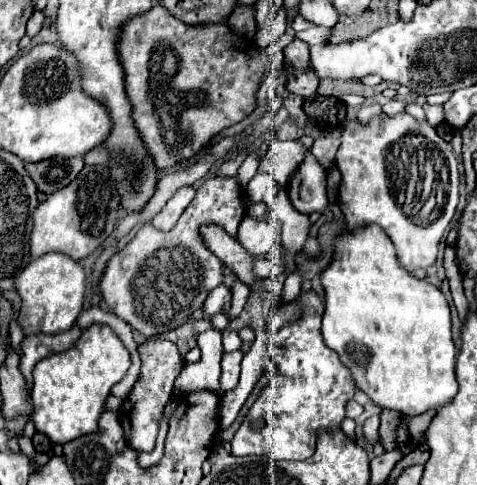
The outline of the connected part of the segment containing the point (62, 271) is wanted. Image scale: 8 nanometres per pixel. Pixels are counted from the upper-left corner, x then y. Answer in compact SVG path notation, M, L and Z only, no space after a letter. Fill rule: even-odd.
M47 253L43 257L33 259L21 275L15 277L15 291L21 297L21 309L19 309L19 325L25 335L35 335L35 333L61 333L65 329L71 329L77 315L83 309L83 299L85 299L85 271L83 267L73 261L67 255L61 253ZM37 307L45 311L43 319L37 321Z

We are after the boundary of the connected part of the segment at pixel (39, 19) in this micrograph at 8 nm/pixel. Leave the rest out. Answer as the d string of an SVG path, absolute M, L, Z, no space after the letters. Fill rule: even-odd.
M35 11L35 13L31 15L29 23L27 23L27 35L29 35L29 37L35 37L35 35L39 33L41 25L43 25L43 13L41 13L41 11Z

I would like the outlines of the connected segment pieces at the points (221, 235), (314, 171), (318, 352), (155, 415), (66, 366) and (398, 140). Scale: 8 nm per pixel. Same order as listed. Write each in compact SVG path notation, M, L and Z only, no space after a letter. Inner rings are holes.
M203 225L201 237L205 241L205 247L221 259L243 283L251 285L257 277L253 273L253 255L249 255L225 229L219 225Z
M307 153L301 167L295 171L293 179L287 185L289 199L295 209L301 213L323 211L327 207L327 189L325 189L327 171L317 163L313 153Z
M315 291L301 293L299 301L303 303L303 317L269 334L267 350L275 359L277 373L259 393L231 441L231 453L237 457L267 455L271 459L307 459L315 453L317 429L339 425L345 417L345 403L353 399L355 381L349 369L321 337L321 315L315 311L323 311L323 303Z
M149 339L145 343L141 343L139 345L139 357L141 357L139 379L133 385L131 393L125 397L125 401L123 401L121 409L117 411L117 415L119 415L121 427L127 435L127 443L137 451L149 453L155 447L159 419L161 419L165 403L171 397L173 383L175 383L177 375L181 373L183 359L181 359L181 353L179 353L177 345L171 343L171 341L163 341L163 339Z
M107 325L87 327L79 341L63 353L49 355L33 367L33 425L39 433L45 433L53 443L67 443L81 435L89 435L97 429L97 421L103 413L103 403L111 393L111 387L123 379L131 361L129 353L119 337Z
M381 113L367 125L361 125L357 119L347 123L337 149L337 165L343 175L339 187L339 207L347 225L351 229L363 223L381 225L397 249L397 259L407 271L427 269L433 265L439 243L449 229L459 203L459 171L451 145L441 139L427 121L417 121L407 113L399 113L395 117Z

